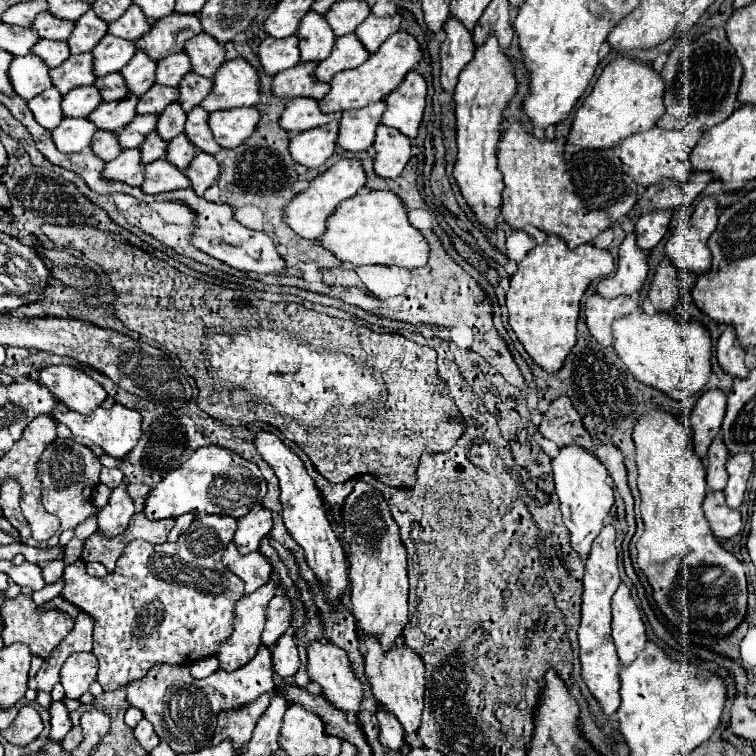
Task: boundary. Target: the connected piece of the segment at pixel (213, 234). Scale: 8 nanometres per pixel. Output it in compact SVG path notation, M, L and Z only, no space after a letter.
M183 188L183 190L175 190L175 192L163 192L153 196L153 200L181 200L185 202L191 212L195 214L195 230L193 230L193 244L195 248L199 248L201 252L229 264L235 270L245 270L245 272L255 272L255 274L283 274L285 262L283 258L277 254L273 240L265 234L265 232L255 232L249 230L245 226L241 226L235 218L233 218L233 210L227 204L213 204L207 202L205 198L197 196L191 188Z

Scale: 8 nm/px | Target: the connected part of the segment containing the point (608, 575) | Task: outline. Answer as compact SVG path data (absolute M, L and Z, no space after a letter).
M607 524L591 544L591 554L585 562L583 578L583 604L581 604L581 624L577 630L579 638L579 660L581 678L585 680L589 692L599 702L601 710L611 716L619 708L619 660L615 644L611 640L611 596L621 584L617 568L617 548L615 548L615 528Z

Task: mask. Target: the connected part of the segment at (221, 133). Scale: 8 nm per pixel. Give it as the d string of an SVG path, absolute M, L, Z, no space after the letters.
M235 108L209 114L209 128L215 136L215 142L223 148L235 148L243 144L247 136L253 134L255 124L259 122L257 108Z

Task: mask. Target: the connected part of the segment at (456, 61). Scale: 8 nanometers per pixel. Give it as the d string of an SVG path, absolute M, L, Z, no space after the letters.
M449 18L445 24L445 40L441 44L441 88L453 94L459 72L473 60L475 44L471 32L459 24L455 18Z

